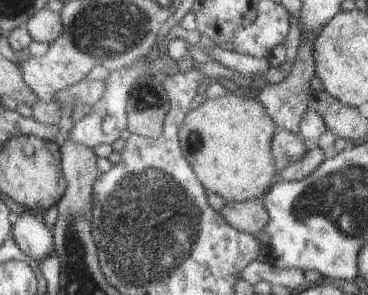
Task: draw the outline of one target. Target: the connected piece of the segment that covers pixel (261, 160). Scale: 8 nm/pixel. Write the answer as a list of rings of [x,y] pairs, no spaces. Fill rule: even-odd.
[[[230,92],[225,96],[205,100],[201,105],[196,104],[185,116],[178,131],[178,138],[183,155],[206,192],[220,195],[233,202],[263,197],[275,184],[278,172],[301,160],[310,147],[310,144],[303,141],[297,133],[277,129],[267,110],[254,100],[252,95],[241,98]]]

